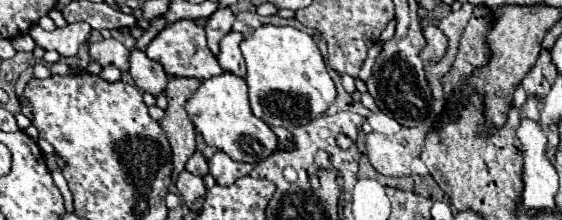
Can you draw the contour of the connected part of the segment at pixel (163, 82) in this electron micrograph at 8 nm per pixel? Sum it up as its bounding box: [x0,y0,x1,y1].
[129,48,167,96]

